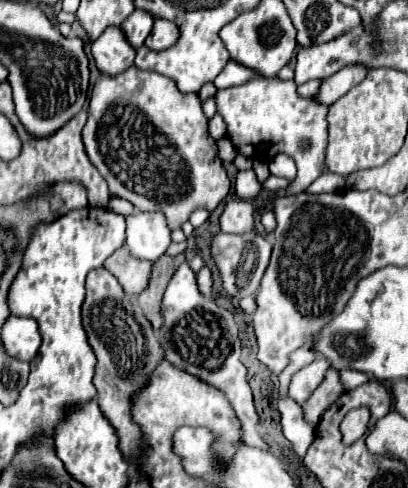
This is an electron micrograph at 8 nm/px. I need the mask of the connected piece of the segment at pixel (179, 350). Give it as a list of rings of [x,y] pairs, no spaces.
[[[184,262],[178,268],[178,272],[174,274],[174,278],[166,288],[162,302],[162,316],[164,326],[160,328],[160,344],[166,350],[166,360],[178,366],[180,370],[188,370],[190,374],[222,390],[228,396],[232,408],[236,410],[236,416],[240,418],[244,442],[248,446],[266,450],[268,444],[262,440],[258,432],[258,414],[254,408],[252,390],[246,380],[248,370],[240,362],[242,356],[242,342],[238,336],[240,328],[230,310],[218,306],[214,298],[206,298],[204,294],[200,294],[196,284],[196,272],[190,268],[188,262]]]

